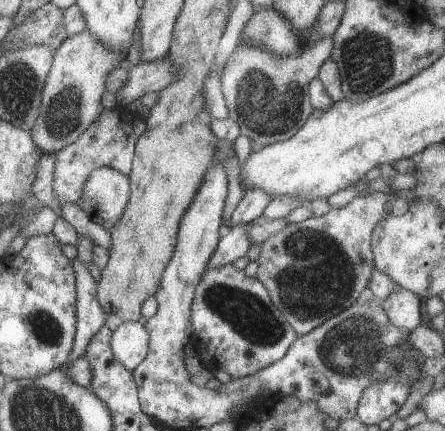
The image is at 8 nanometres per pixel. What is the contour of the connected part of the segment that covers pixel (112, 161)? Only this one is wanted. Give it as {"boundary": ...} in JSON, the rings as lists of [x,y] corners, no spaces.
{"boundary":[[[128,109],[103,110],[85,132],[70,145],[56,153],[53,173],[53,195],[59,202],[75,204],[82,193],[84,180],[94,168],[107,167],[128,175],[134,157],[136,140],[146,129],[145,119]]]}

